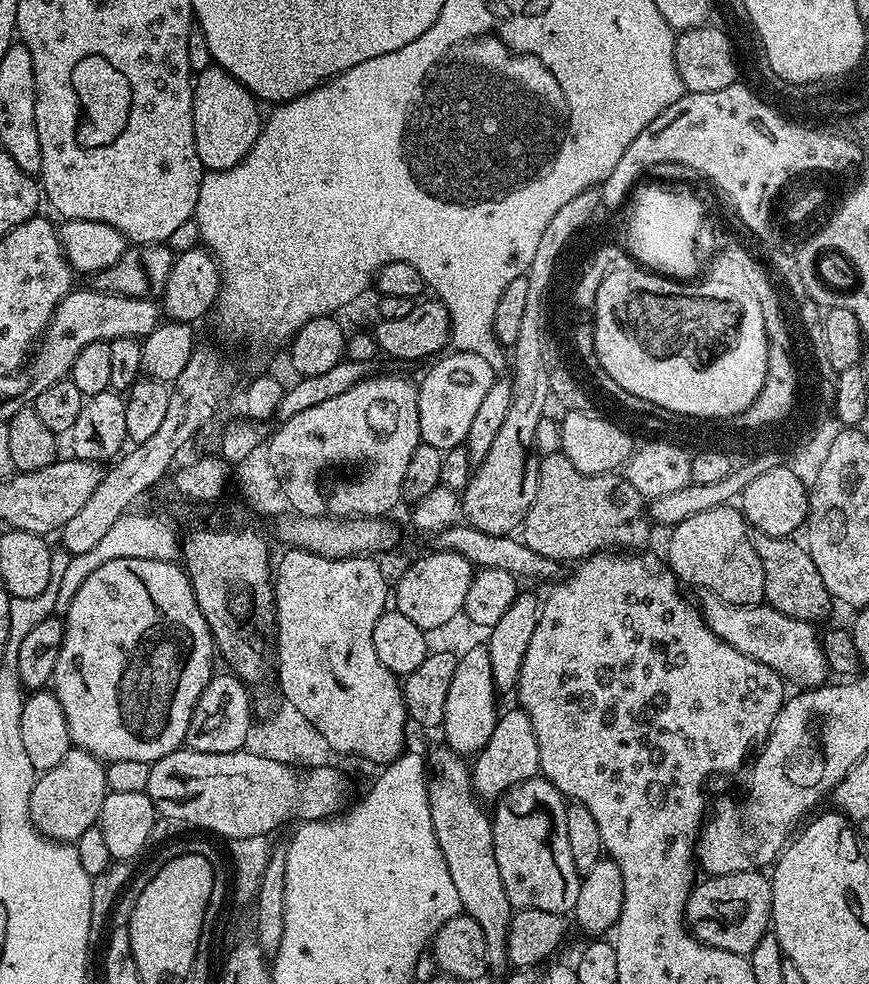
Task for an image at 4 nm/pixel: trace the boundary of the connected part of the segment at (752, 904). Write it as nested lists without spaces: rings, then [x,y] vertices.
[[[763,871],[735,872],[701,879],[688,895],[684,918],[688,931],[706,946],[751,956],[772,926],[772,882]]]

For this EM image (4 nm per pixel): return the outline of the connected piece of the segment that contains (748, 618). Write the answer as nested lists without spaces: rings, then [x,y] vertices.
[[[701,591],[699,595],[698,607],[706,626],[710,626],[710,630],[718,634],[722,642],[730,642],[734,650],[742,650],[742,654],[770,666],[789,685],[797,684],[795,687],[800,690],[819,688],[829,679],[824,641],[821,633],[816,633],[815,623],[790,618],[771,608],[767,602],[731,604],[713,592]]]

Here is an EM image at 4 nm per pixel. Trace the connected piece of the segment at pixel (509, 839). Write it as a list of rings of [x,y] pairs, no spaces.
[[[537,774],[505,792],[494,808],[494,858],[498,858],[498,874],[502,874],[502,886],[506,886],[506,898],[510,898],[513,909],[571,913],[578,902],[581,873],[576,871],[566,839],[566,798]]]

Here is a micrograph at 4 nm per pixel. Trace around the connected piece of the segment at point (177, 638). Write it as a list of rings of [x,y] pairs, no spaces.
[[[114,558],[110,562],[106,562],[106,566],[98,566],[98,570],[94,570],[94,574],[90,574],[84,579],[82,586],[78,586],[68,611],[63,613],[62,619],[64,621],[64,637],[58,650],[58,662],[54,666],[50,688],[55,692],[58,702],[62,702],[62,714],[66,714],[66,726],[72,735],[73,745],[86,749],[91,756],[101,762],[133,760],[134,762],[146,762],[149,765],[153,760],[162,758],[181,747],[188,739],[188,727],[190,726],[190,718],[194,714],[194,706],[198,702],[202,690],[206,690],[206,686],[212,681],[214,675],[212,632],[198,606],[192,583],[188,581],[188,574],[183,567],[171,560]]]

